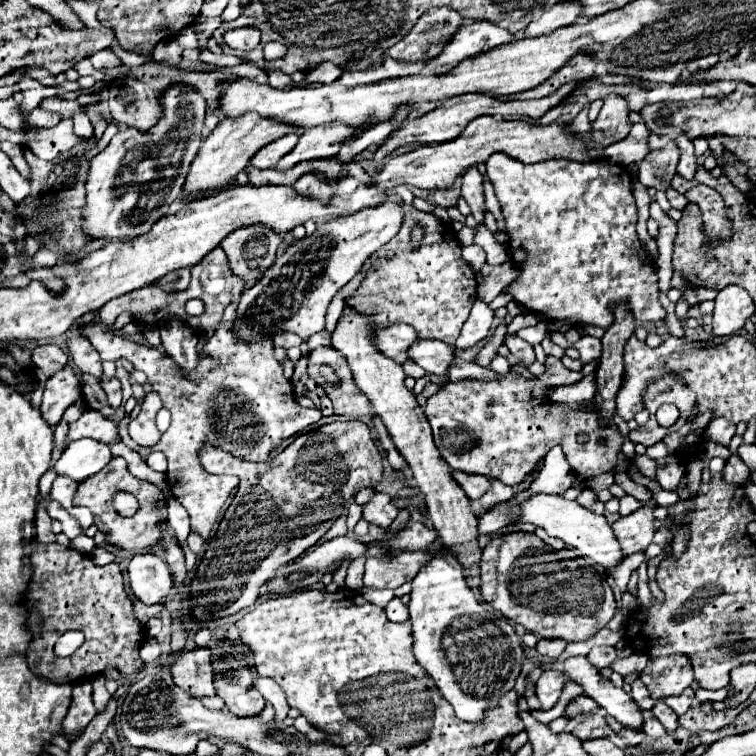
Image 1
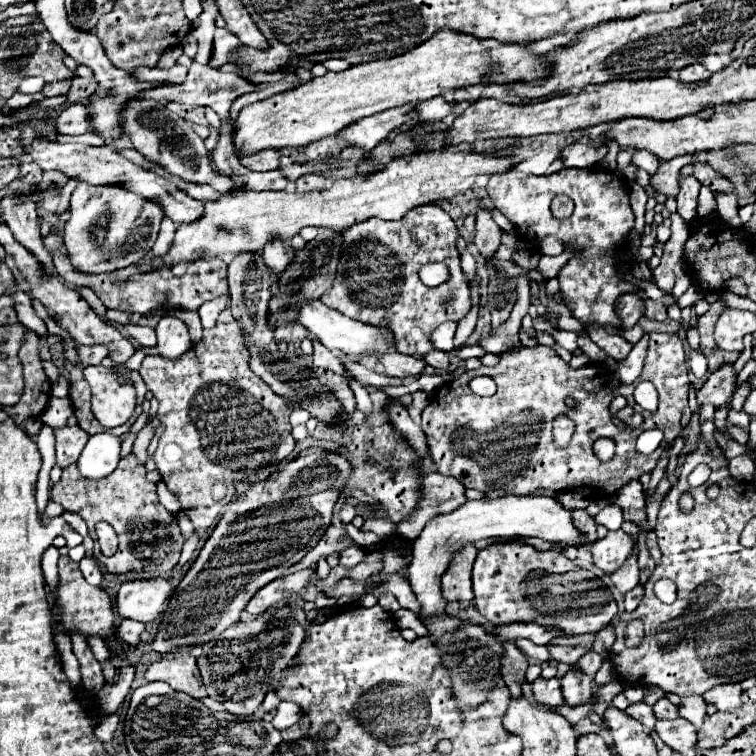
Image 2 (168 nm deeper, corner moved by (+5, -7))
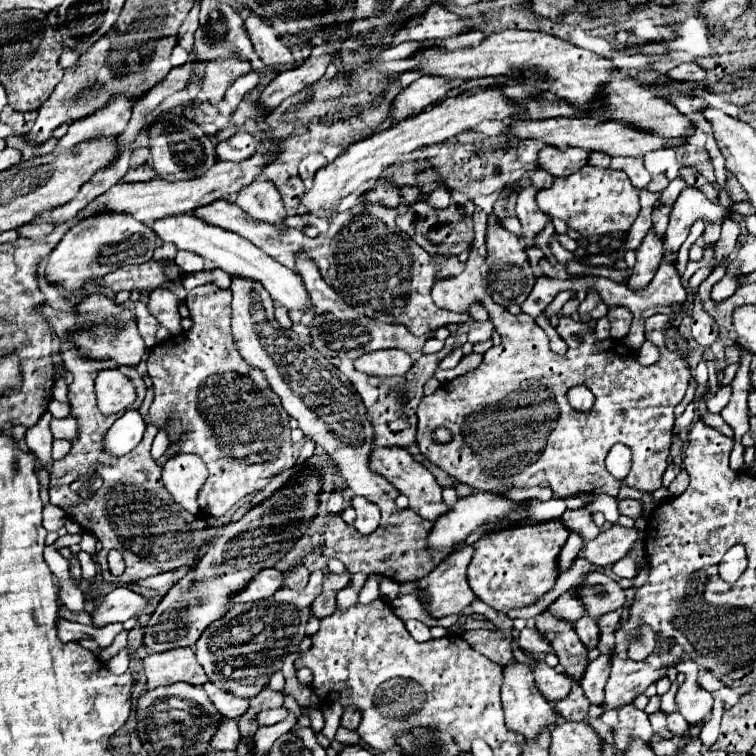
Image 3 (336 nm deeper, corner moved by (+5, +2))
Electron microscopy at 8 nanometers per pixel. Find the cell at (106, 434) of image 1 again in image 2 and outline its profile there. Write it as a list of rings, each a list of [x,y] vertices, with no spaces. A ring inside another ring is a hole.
[[[66,425],[62,429],[56,429],[54,435],[56,435],[56,465],[60,469],[66,469],[68,465],[76,463],[80,449],[90,439],[90,435],[84,429],[80,429],[78,425],[76,427]]]

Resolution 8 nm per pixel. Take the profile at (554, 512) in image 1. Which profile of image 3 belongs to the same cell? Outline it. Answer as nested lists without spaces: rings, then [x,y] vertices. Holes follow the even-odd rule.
[[[476,492],[468,498],[460,498],[448,514],[444,514],[444,516],[440,516],[440,520],[436,520],[436,524],[428,536],[428,548],[432,548],[432,550],[452,548],[454,550],[454,544],[464,542],[472,530],[476,530],[484,524],[494,524],[498,520],[504,520],[504,516],[508,516],[508,512],[512,512],[514,506],[516,506],[516,502],[496,496],[492,492]]]

